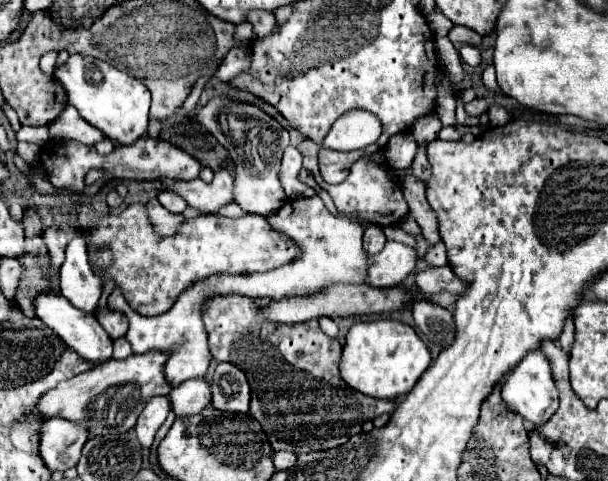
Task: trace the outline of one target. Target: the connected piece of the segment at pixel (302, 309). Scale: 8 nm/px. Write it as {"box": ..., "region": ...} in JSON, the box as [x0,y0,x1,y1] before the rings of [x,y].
{"box":[260,284,408,322],"region":[[[332,284],[322,292],[310,298],[284,298],[280,302],[270,302],[264,306],[260,316],[272,322],[306,322],[310,318],[320,316],[360,316],[360,314],[380,314],[398,310],[408,300],[408,294],[402,288],[372,288],[372,286],[358,286],[358,284]]]}

